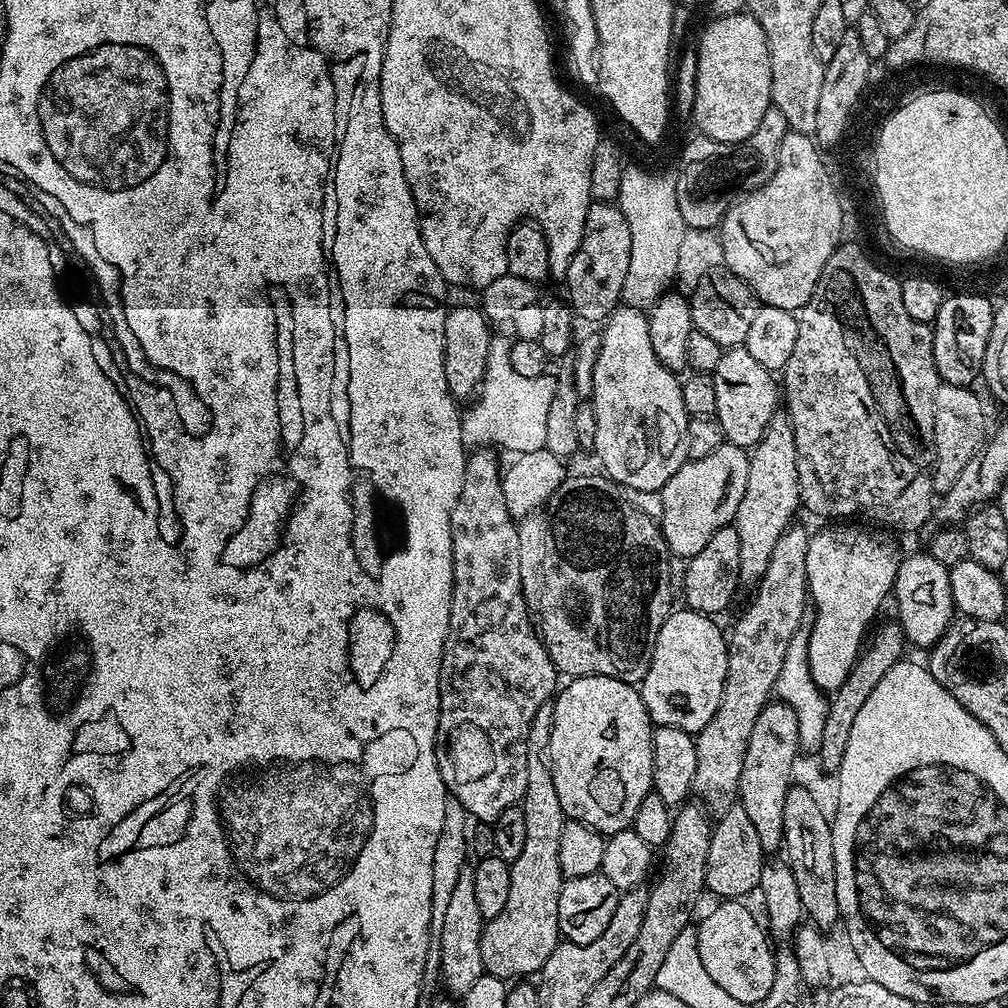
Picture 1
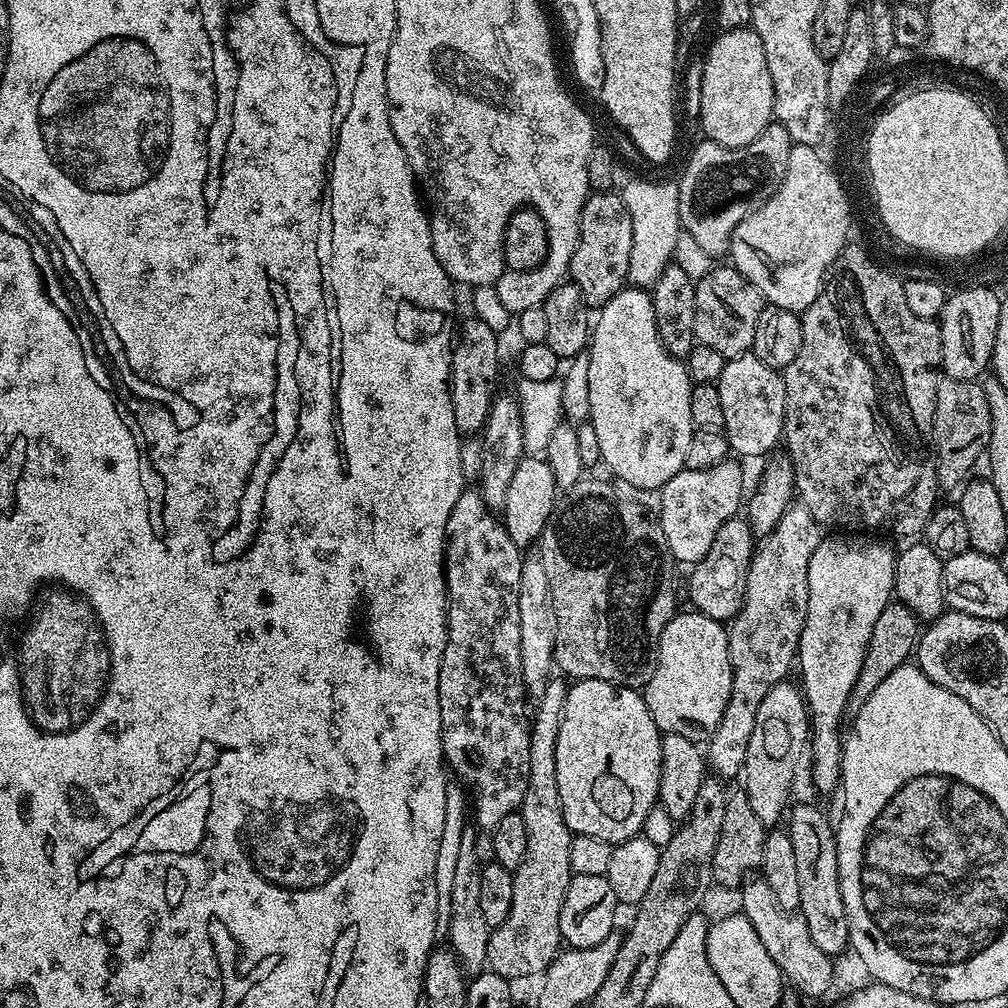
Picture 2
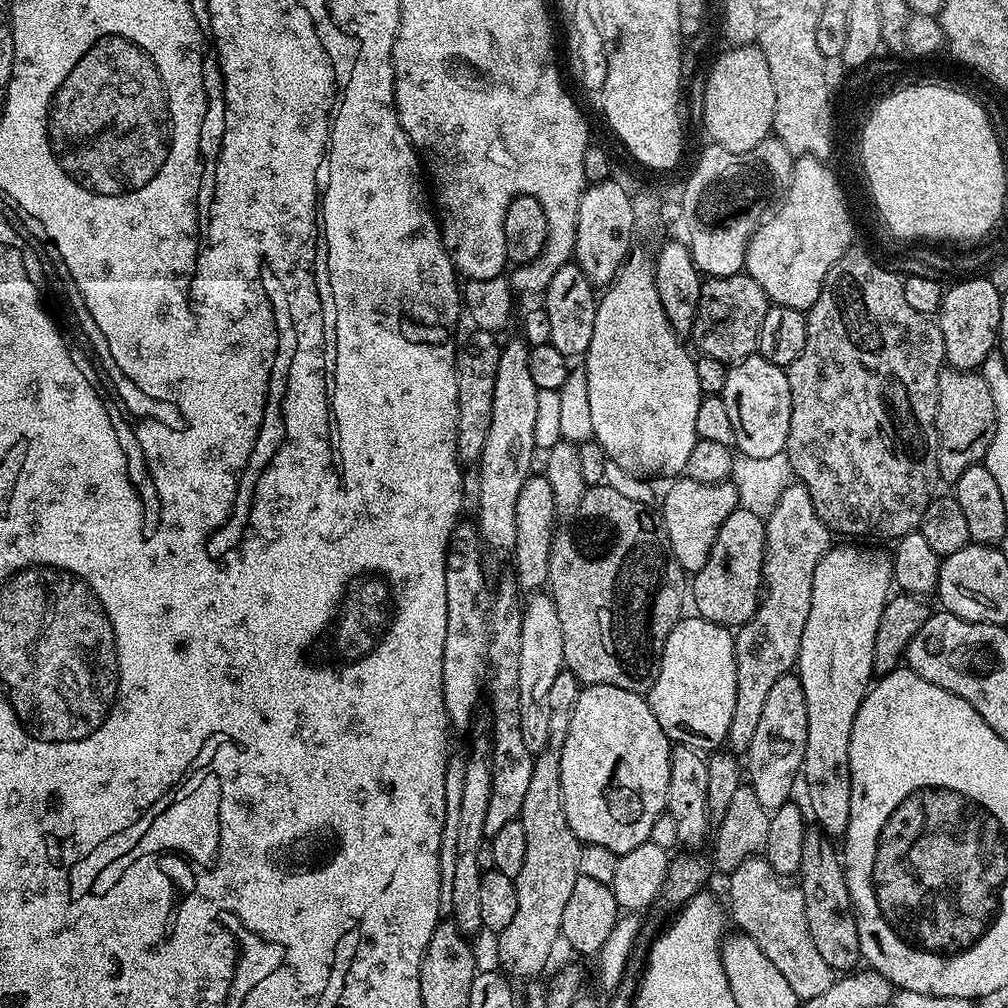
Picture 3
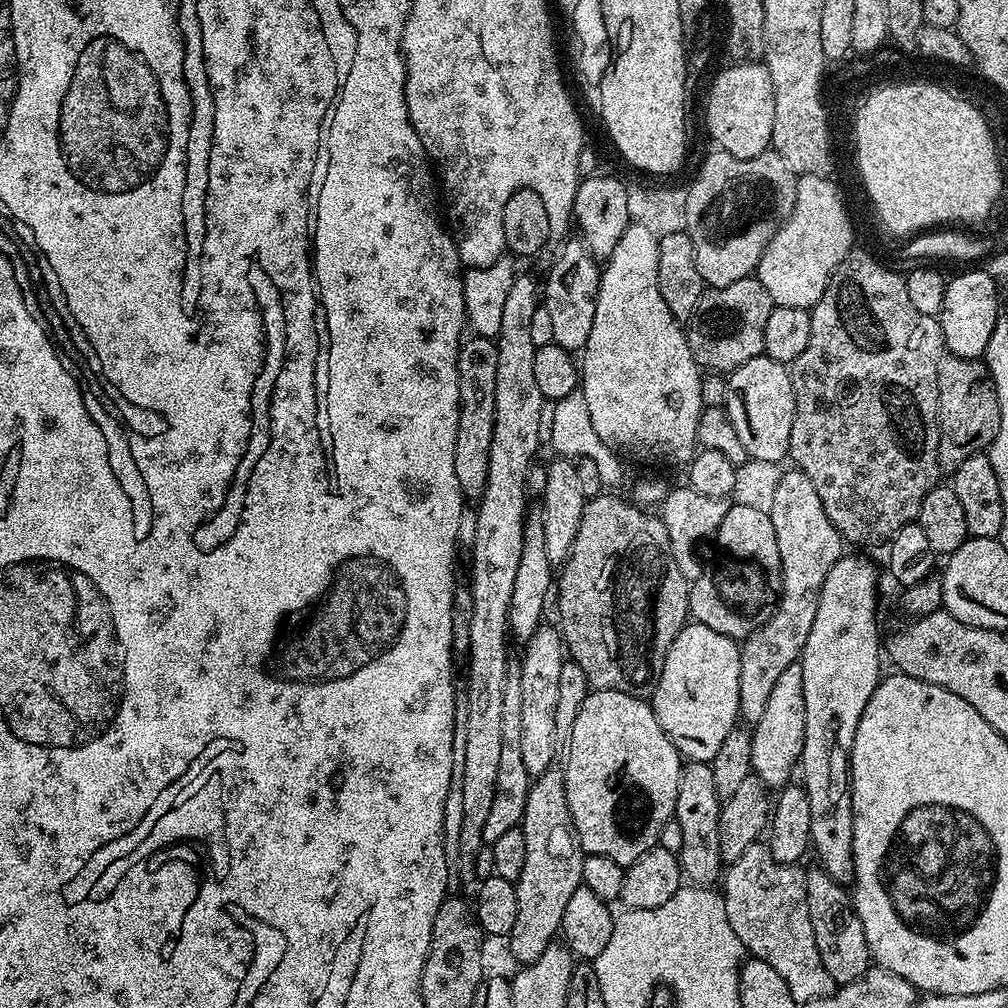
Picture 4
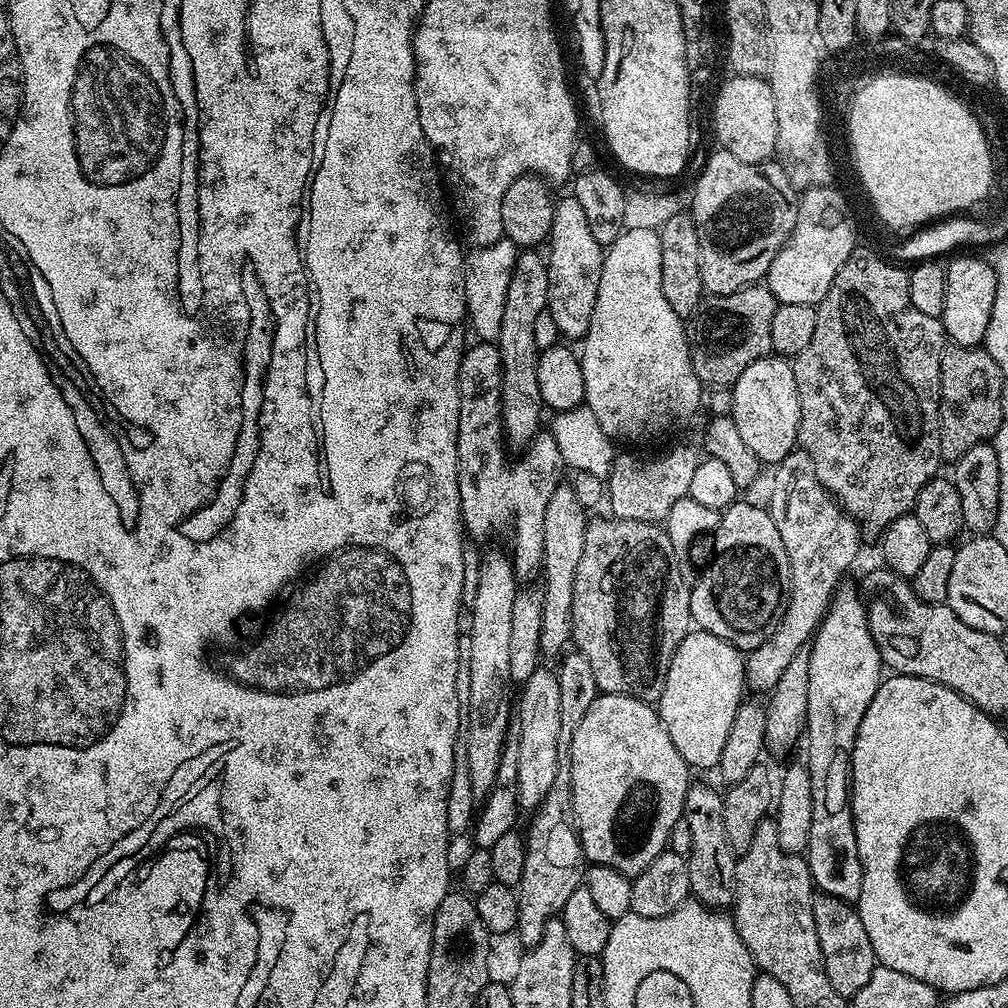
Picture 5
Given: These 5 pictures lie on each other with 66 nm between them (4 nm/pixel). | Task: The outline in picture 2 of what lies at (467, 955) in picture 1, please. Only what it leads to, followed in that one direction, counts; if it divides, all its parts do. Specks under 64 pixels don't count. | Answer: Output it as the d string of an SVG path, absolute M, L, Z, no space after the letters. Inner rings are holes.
M468 826L462 834L462 846L459 847L454 883L451 887L450 922L446 937L452 953L460 959L460 964L469 977L478 976L485 971L488 962L488 943L493 929L486 922L480 908L481 879L484 865L480 864L478 858L474 855L476 833L477 829L475 827Z

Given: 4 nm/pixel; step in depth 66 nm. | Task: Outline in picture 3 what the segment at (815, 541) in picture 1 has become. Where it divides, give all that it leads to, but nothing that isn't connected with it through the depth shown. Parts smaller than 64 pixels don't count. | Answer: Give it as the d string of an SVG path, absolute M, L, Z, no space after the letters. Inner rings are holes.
M840 542L837 546L829 547L828 552L818 562L814 570L814 586L810 594L810 614L806 618L806 630L802 630L802 646L800 647L800 657L796 659L796 668L804 693L806 694L806 714L808 715L808 729L806 730L806 754L802 765L802 780L808 783L808 804L810 816L814 819L815 827L819 828L825 836L829 838L843 837L846 826L850 822L850 734L854 726L854 718L862 706L864 696L874 680L872 667L874 666L874 638L878 634L878 622L882 618L882 610L886 606L890 593L894 588L894 577L892 575L892 560L884 552L879 552L876 548L859 548L856 542Z

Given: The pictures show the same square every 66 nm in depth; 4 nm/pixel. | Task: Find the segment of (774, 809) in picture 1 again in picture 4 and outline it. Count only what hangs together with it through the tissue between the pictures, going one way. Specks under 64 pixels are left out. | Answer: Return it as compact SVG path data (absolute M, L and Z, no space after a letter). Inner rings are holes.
M799 662L782 670L782 675L774 682L770 699L766 701L766 711L762 713L762 718L758 718L758 722L751 729L751 734L754 775L769 790L785 787L797 771L806 734L806 698L802 686L802 666Z

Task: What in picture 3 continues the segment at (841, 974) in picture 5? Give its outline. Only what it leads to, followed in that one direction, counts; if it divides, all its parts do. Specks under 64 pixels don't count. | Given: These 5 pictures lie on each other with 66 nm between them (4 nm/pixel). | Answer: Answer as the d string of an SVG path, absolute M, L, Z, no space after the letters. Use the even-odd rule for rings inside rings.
M815 826L805 831L798 883L806 902L806 926L810 926L810 938L814 938L818 954L822 954L826 966L830 966L833 973L848 974L861 963L862 957L856 914L852 911L848 881L844 878L842 856L837 845L835 848L832 844L835 843Z

